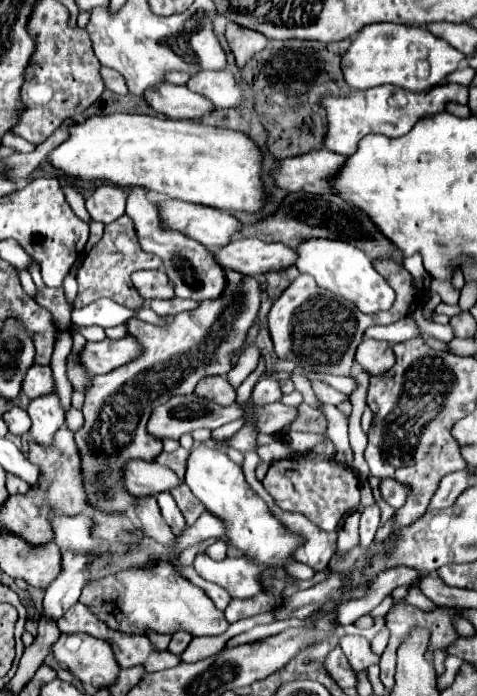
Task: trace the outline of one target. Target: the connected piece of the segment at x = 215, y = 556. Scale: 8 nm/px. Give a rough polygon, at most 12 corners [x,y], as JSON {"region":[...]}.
{"region":[[216,540],[206,548],[212,560],[226,558],[226,544]]}

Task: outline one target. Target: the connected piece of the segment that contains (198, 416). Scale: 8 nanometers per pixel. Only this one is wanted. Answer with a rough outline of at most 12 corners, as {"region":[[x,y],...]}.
{"region":[[198,394],[158,406],[146,430],[178,440],[240,418],[236,404],[220,408]]}

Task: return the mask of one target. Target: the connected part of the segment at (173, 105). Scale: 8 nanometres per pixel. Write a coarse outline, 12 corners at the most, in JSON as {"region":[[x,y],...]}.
{"region":[[168,82],[148,90],[156,112],[200,120],[214,112],[206,96]]}

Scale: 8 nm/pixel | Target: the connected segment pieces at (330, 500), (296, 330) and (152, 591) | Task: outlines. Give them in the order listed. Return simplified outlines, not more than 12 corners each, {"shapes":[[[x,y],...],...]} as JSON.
{"shapes":[[[278,460],[262,484],[326,532],[360,504],[338,462]],[[374,262],[396,292],[362,314],[300,274],[268,312],[274,352],[304,372],[352,376],[376,324],[408,316],[412,276]],[[170,562],[88,582],[80,602],[122,634],[224,634]]]}

